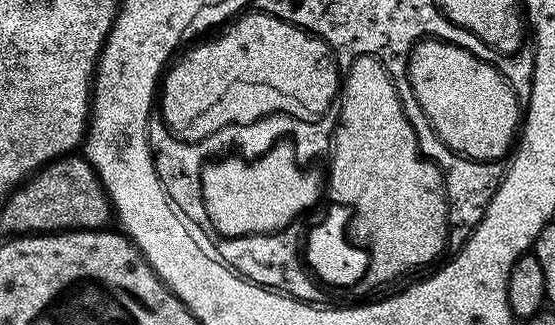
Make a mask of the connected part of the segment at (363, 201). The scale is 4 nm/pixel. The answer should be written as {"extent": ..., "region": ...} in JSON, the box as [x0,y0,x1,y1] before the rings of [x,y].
{"extent":[327,56,449,284],"region":[[[359,56],[354,60],[351,67],[344,69],[343,72],[343,95],[339,100],[339,111],[335,116],[335,131],[331,136],[331,156],[333,152],[333,161],[329,164],[329,176],[327,172],[327,196],[335,205],[339,200],[349,200],[349,204],[357,204],[357,236],[361,240],[369,240],[373,244],[373,272],[369,272],[369,281],[362,281],[364,284],[377,284],[381,280],[395,278],[397,272],[402,269],[410,269],[414,265],[419,270],[424,269],[424,264],[429,264],[442,251],[447,248],[449,239],[449,202],[445,194],[445,178],[441,175],[441,169],[429,159],[421,150],[421,143],[417,140],[417,131],[413,129],[413,123],[407,118],[405,105],[399,98],[397,86],[390,76],[388,68],[385,67],[384,60],[378,60],[376,56]]]}

